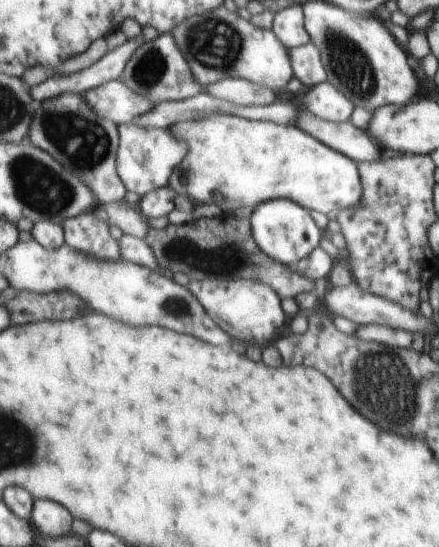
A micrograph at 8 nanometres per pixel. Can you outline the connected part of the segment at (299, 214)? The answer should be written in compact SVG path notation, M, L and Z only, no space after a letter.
M278 198L255 205L248 219L251 236L254 237L255 244L258 244L258 249L271 260L290 267L305 259L319 244L321 238L321 230L315 226L309 212L292 200Z

